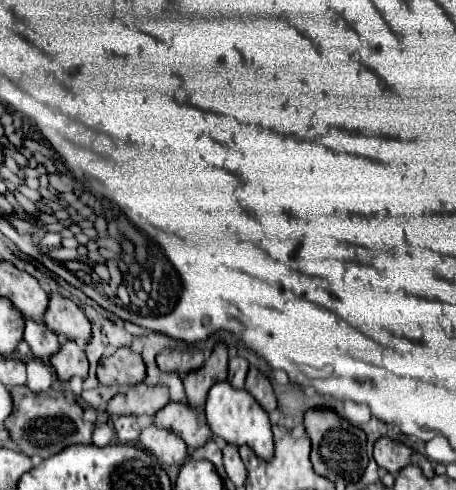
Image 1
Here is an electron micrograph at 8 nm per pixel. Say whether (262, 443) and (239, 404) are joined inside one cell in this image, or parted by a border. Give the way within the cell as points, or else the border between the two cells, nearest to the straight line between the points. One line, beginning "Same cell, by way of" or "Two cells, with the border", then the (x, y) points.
Same cell, by way of (260, 439), (249, 431), (243, 408)

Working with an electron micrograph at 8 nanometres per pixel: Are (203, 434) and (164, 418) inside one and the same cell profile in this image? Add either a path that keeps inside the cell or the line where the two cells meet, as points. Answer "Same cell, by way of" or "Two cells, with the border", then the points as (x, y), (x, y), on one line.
Same cell, by way of (194, 440), (179, 420)

